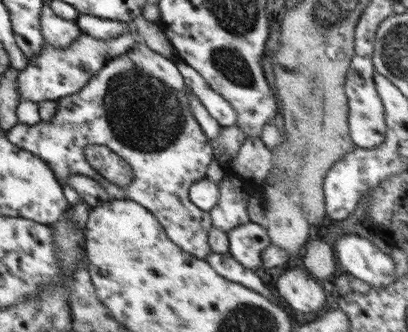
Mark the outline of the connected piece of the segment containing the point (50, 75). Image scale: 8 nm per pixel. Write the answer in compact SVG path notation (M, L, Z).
M136 28L130 33L110 38L109 40L98 39L81 32L80 36L68 48L56 48L56 46L45 42L40 54L29 59L28 66L19 71L18 86L21 100L34 101L56 101L62 97L73 95L86 86L91 76L96 75L104 67L108 59L126 53L126 51L142 42Z

